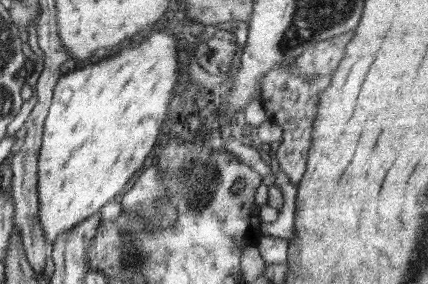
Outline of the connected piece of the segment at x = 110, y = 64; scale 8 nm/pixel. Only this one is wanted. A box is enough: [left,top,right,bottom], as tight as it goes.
[37,28,179,249]

